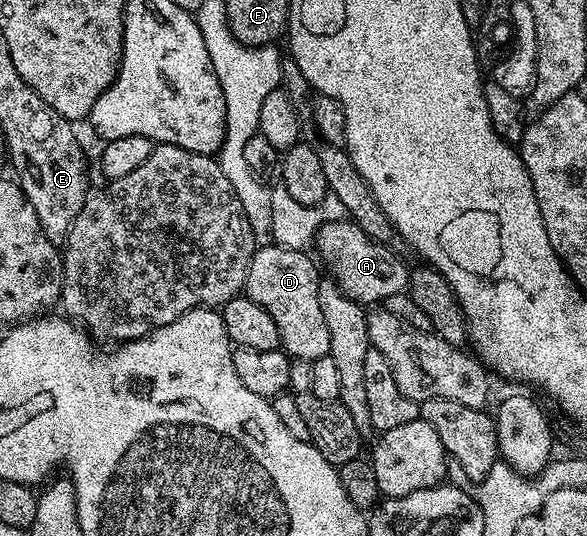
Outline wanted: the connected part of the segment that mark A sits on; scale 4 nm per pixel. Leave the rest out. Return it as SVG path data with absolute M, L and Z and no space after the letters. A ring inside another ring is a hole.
M351 219L335 221L334 223L326 223L316 233L314 249L320 252L319 260L332 268L330 273L331 280L335 281L344 294L350 299L354 299L359 305L372 307L375 303L382 303L390 295L398 295L405 292L408 287L408 275L410 272L409 266L404 266L398 258L391 252L389 246L378 243L374 239L370 239L370 235L366 235L366 231L362 231L362 227L358 227Z

